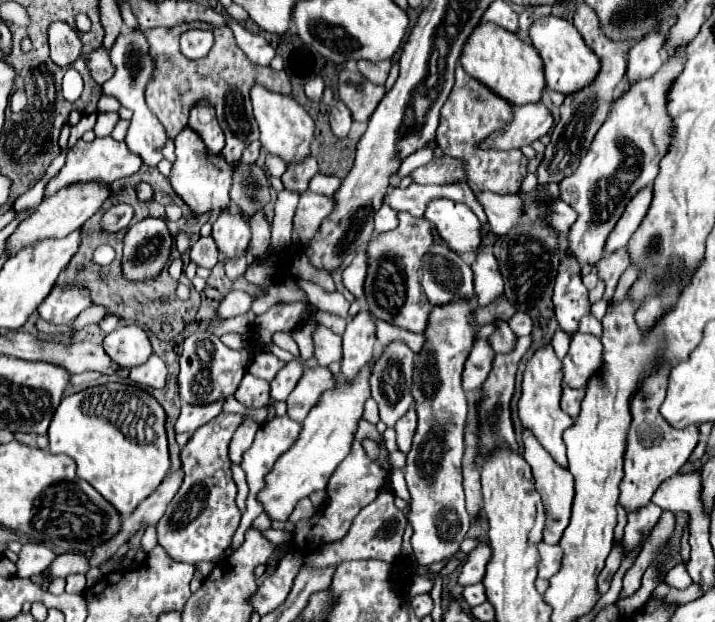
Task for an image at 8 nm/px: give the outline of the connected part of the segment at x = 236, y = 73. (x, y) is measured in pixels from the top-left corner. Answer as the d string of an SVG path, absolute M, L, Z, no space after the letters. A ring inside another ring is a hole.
M193 22L193 24L173 26L173 28L153 28L153 30L147 30L145 36L149 38L153 56L157 58L157 74L145 90L149 110L159 118L159 122L167 130L167 136L175 138L179 130L187 126L191 104L197 102L197 98L209 98L209 102L213 102L217 110L219 122L223 124L223 132L225 132L223 154L227 162L239 160L243 148L247 148L253 140L259 140L257 122L253 118L251 102L249 102L251 82L269 84L271 90L285 90L285 94L291 94L289 76L283 70L275 72L269 66L257 66L249 58L245 58L243 50L237 46L233 38L233 32L227 26L217 28L207 22ZM191 28L209 28L209 30L213 28L215 44L205 58L189 60L179 52L179 36Z

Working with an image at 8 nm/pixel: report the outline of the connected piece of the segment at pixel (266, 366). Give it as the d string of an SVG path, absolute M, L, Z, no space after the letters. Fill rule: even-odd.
M257 352L253 356L253 362L249 366L249 372L257 378L265 378L267 382L271 382L275 378L275 374L285 366L283 360L279 360L277 356L273 356L271 352Z

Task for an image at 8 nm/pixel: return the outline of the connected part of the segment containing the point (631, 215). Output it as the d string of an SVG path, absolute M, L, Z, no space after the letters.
M649 188L639 190L635 194L635 198L629 202L629 206L625 208L625 214L621 216L621 220L617 222L613 232L609 234L609 238L605 242L605 254L611 254L611 252L619 250L621 246L627 246L627 242L639 228L641 220L645 218L649 204L651 204L651 190Z

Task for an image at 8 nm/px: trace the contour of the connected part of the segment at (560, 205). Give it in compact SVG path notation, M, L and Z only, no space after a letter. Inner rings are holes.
M559 200L559 202L553 202L553 206L549 208L549 214L547 214L545 220L547 220L559 234L567 234L569 228L573 226L573 222L577 220L577 212L575 212L569 204L565 204L563 200Z

